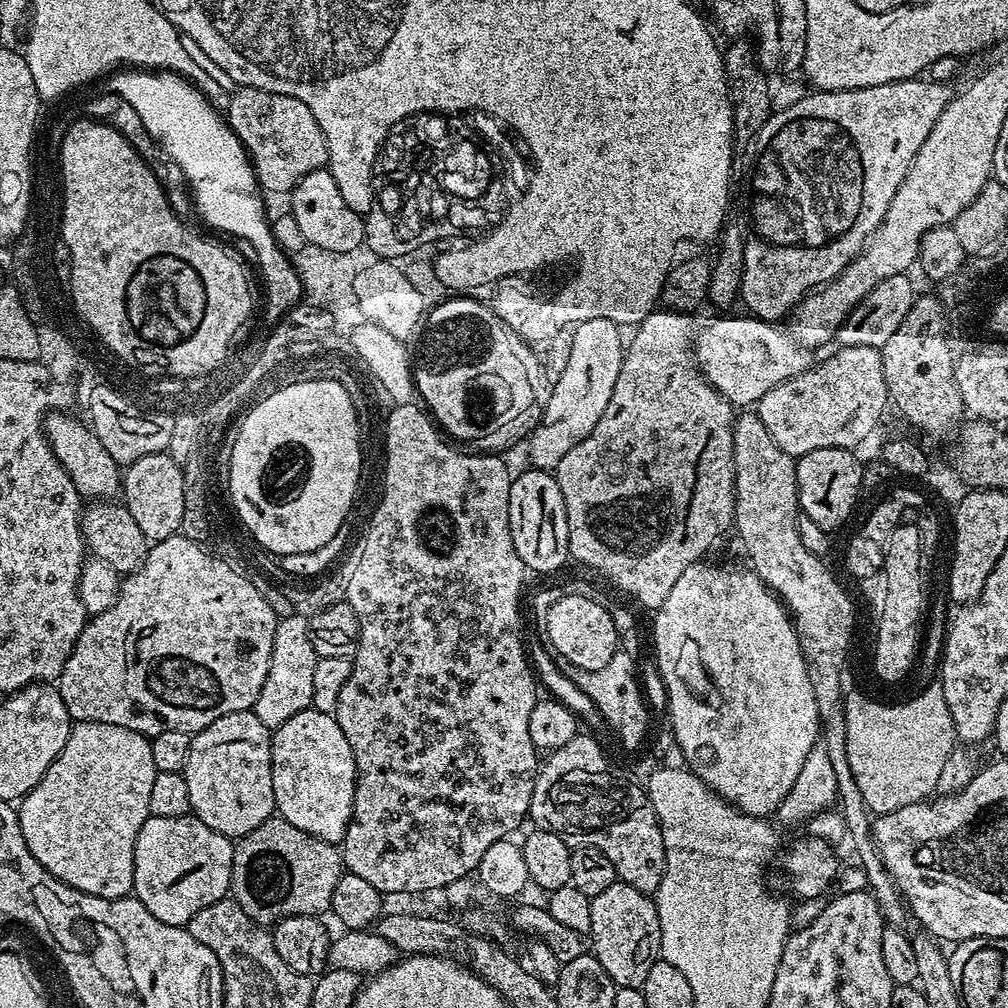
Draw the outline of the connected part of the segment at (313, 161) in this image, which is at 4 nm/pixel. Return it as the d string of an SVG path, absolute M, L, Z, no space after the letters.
M237 87L235 91L231 93L230 106L226 109L226 123L243 144L265 193L291 193L306 174L327 165L328 147L324 131L322 126L318 126L318 118L310 114L306 102L257 88Z

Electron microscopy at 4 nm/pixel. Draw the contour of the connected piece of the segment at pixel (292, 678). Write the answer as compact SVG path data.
M293 615L277 623L270 670L266 674L266 682L262 682L262 690L258 694L254 709L258 722L262 722L262 726L270 730L282 727L290 722L290 718L294 718L294 714L312 707L314 666L318 657L310 642L308 622L307 616Z

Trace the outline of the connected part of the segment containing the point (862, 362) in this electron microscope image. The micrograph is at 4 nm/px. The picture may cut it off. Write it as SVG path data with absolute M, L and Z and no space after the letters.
M840 346L835 350L837 352L826 357L821 364L819 361L802 374L774 386L774 390L766 390L764 397L754 405L756 415L762 418L762 426L770 430L770 438L774 438L780 449L794 458L827 448L859 449L859 444L875 430L884 407L889 407L883 351L870 346Z

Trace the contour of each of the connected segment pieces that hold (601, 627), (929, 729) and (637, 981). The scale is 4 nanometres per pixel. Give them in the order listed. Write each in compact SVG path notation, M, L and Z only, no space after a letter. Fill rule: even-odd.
M566 594L559 598L546 614L546 624L542 632L548 635L547 643L560 660L574 666L582 666L582 670L602 670L602 666L606 666L606 662L614 658L621 643L620 633L616 632L614 619L607 612L605 605L592 600L588 594Z
M932 682L921 696L916 696L905 704L879 704L860 692L849 691L844 698L844 717L850 770L856 779L859 799L864 799L865 806L872 814L893 812L902 806L927 801L936 792L938 774L942 774L942 766L946 766L946 758L957 743L950 710L946 706L946 698L939 683Z
M623 882L611 884L602 894L591 897L590 906L590 952L602 962L602 970L610 974L617 988L643 989L646 974L650 974L650 966L660 959L660 916L656 913L656 901L642 890L634 890L634 886Z

